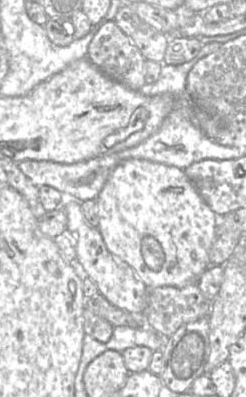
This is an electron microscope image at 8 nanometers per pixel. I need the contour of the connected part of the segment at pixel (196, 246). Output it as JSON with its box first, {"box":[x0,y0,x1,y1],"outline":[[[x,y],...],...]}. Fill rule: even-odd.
{"box":[96,159,219,289],"outline":[[[126,159],[114,168],[101,192],[98,194],[96,201],[99,215],[98,229],[108,250],[128,263],[148,289],[162,286],[183,287],[190,283],[197,283],[202,273],[211,266],[209,250],[213,243],[215,230],[219,223],[219,217],[204,202],[183,169],[146,159]]]}

